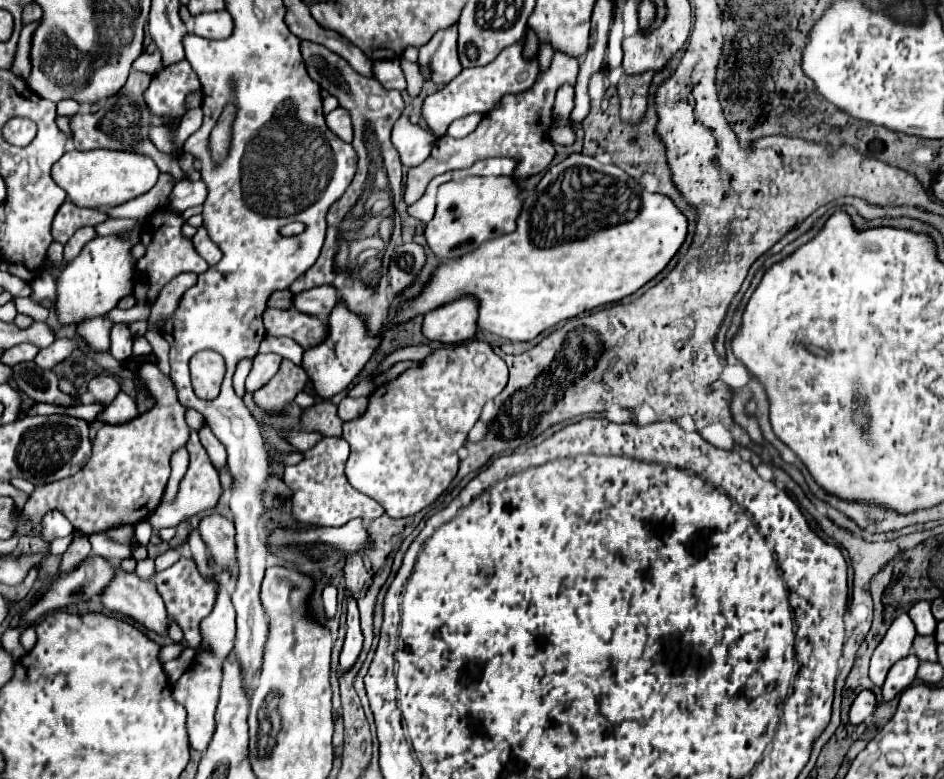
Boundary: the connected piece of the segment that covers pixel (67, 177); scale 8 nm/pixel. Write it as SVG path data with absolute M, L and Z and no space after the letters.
M91 150L65 152L53 166L51 176L59 188L67 192L67 198L79 208L113 208L129 202L155 186L159 170L141 154L117 152L117 150Z

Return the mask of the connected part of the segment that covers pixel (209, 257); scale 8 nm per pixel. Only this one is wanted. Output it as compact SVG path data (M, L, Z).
M201 226L197 230L197 234L193 236L193 246L195 250L199 252L199 256L209 264L209 266L215 266L219 260L221 260L221 250L209 240L207 236L207 230Z

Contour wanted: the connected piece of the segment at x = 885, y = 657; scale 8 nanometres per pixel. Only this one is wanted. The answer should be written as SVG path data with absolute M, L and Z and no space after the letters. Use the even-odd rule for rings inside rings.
M901 614L893 620L881 644L875 648L871 656L869 678L875 682L875 686L883 686L891 666L911 652L911 642L915 640L915 636L917 636L917 630L909 614Z

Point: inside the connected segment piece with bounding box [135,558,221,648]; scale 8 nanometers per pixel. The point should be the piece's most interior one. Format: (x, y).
(189, 597)

